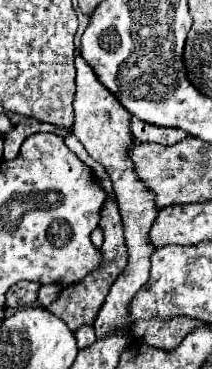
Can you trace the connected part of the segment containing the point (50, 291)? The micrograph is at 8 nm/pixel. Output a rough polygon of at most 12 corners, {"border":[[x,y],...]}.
{"border":[[42,285],[38,303],[48,307],[60,293],[58,285]]}

